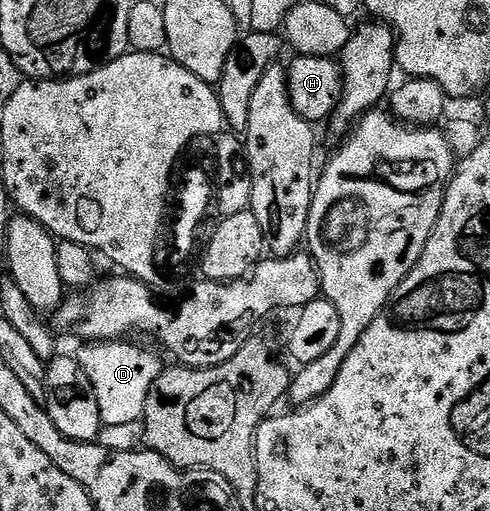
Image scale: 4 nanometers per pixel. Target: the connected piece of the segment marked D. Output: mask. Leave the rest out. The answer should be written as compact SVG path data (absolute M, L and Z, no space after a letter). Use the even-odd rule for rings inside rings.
M124 340L86 342L75 351L76 361L90 378L94 394L97 395L101 423L121 425L141 421L145 410L146 395L150 386L159 378L164 369L164 362L148 350Z

